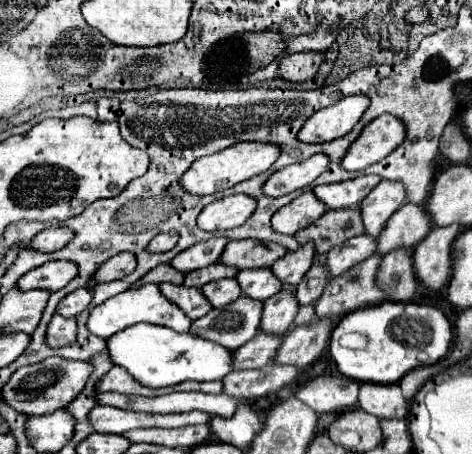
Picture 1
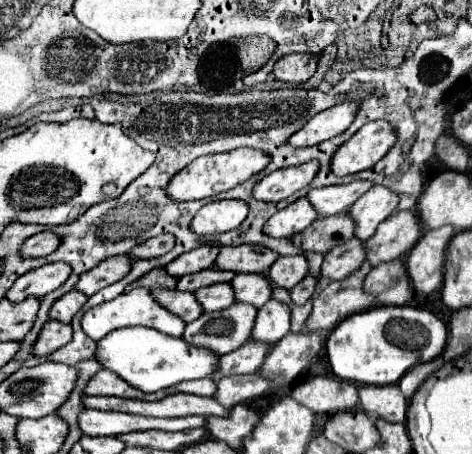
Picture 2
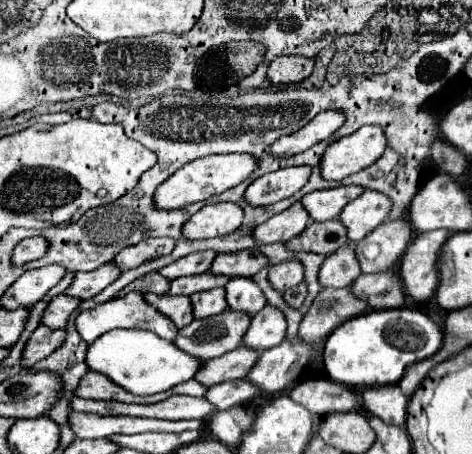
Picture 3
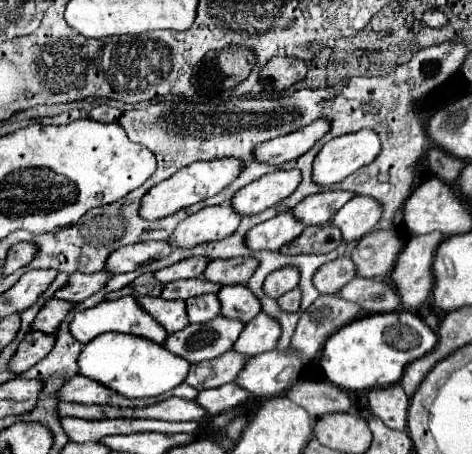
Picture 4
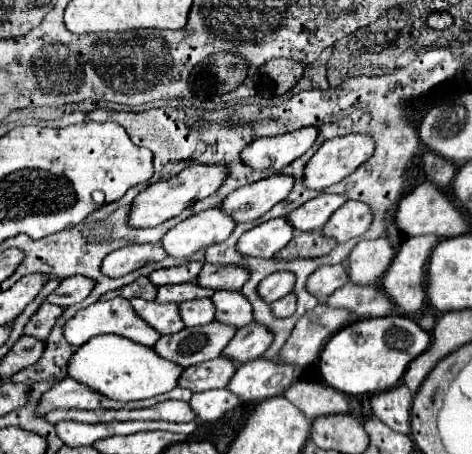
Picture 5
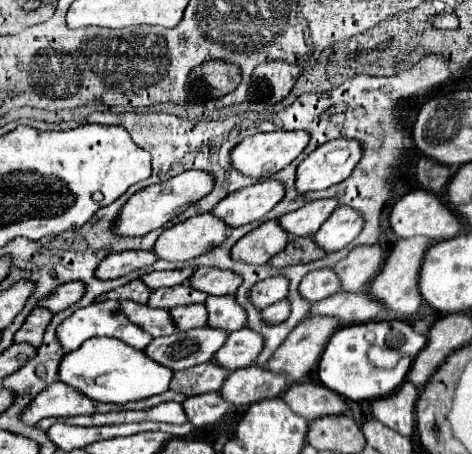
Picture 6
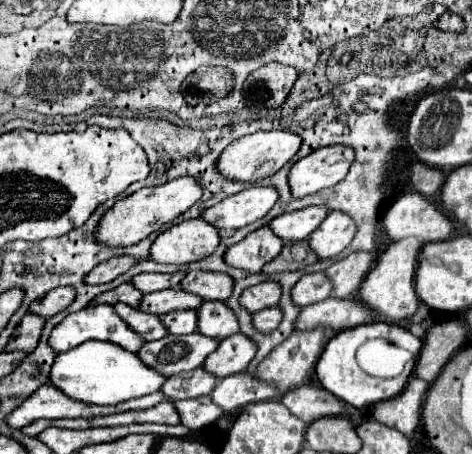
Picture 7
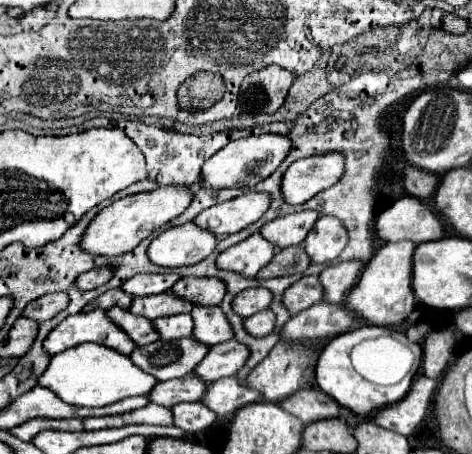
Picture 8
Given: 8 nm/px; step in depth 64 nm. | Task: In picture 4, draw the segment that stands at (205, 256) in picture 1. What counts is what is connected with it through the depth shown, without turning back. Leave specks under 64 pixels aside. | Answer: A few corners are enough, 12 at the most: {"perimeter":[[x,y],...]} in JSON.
{"perimeter":[[186,258],[158,270],[160,284],[202,276],[208,258]]}

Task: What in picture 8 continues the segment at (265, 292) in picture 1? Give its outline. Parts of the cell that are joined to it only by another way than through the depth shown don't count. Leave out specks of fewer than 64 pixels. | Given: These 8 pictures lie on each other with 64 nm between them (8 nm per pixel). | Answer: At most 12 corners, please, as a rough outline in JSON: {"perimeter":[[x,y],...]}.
{"perimeter":[[196,306],[194,340],[214,346],[232,338],[218,306]]}

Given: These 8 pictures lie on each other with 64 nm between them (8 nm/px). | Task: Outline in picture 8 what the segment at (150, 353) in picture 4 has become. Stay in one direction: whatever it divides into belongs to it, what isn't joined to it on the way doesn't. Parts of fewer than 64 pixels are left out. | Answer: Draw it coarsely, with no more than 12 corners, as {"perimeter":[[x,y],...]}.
{"perimeter":[[86,342],[56,354],[38,384],[78,408],[148,394],[156,378]]}

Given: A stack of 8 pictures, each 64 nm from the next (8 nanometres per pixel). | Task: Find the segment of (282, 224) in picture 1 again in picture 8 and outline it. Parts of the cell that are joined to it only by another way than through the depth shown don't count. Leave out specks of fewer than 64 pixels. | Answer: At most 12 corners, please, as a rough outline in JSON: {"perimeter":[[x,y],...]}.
{"perimeter":[[260,232],[224,250],[220,270],[254,278],[276,248]]}

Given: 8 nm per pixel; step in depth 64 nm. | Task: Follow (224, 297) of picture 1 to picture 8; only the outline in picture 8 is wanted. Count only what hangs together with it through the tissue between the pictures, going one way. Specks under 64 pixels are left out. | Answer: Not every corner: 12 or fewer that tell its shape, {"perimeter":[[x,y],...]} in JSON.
{"perimeter":[[190,314],[164,316],[156,324],[160,340],[192,336]]}

